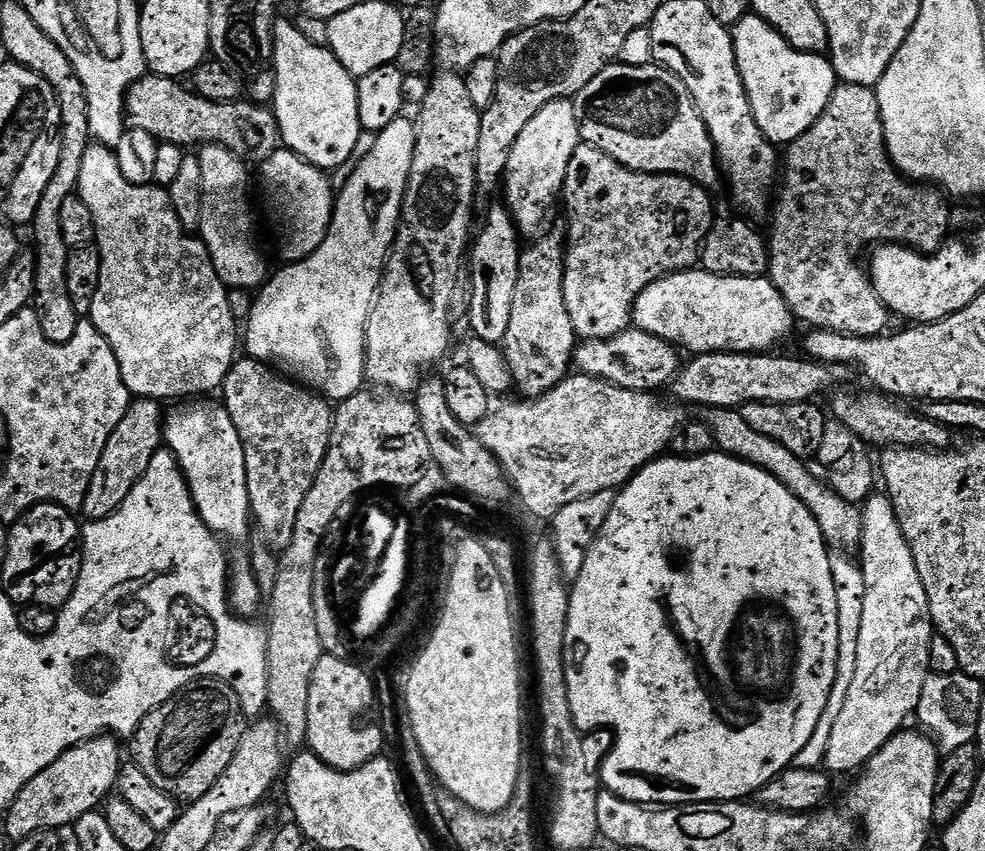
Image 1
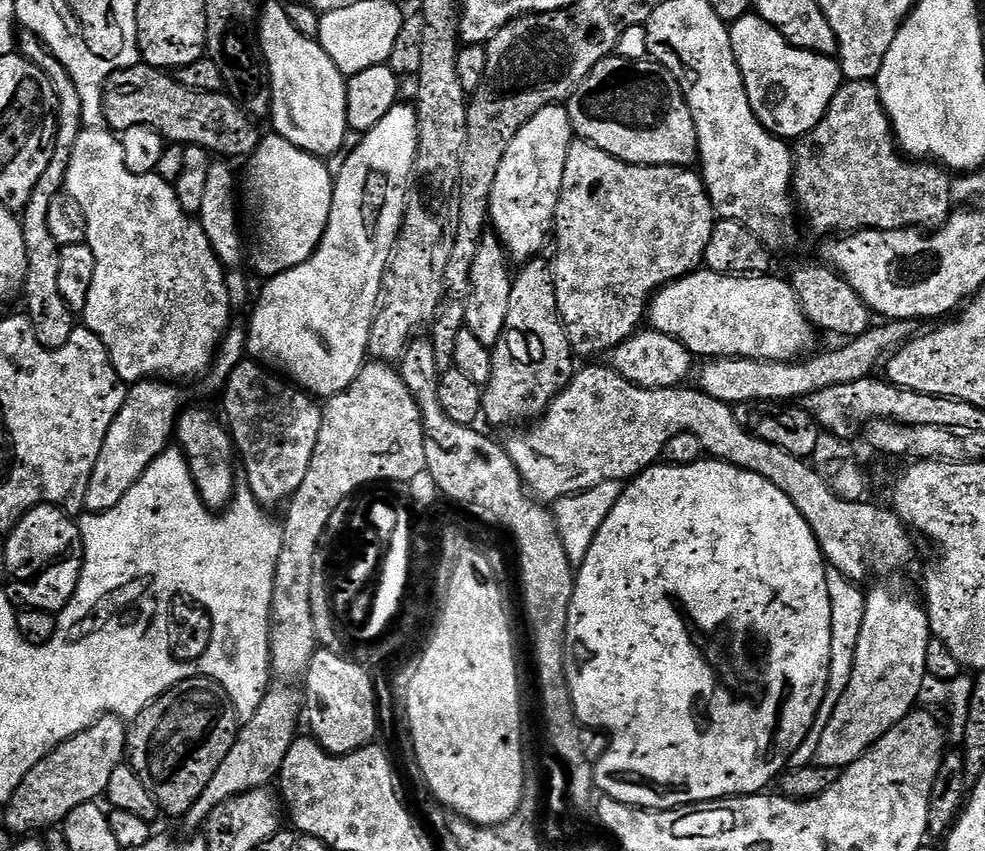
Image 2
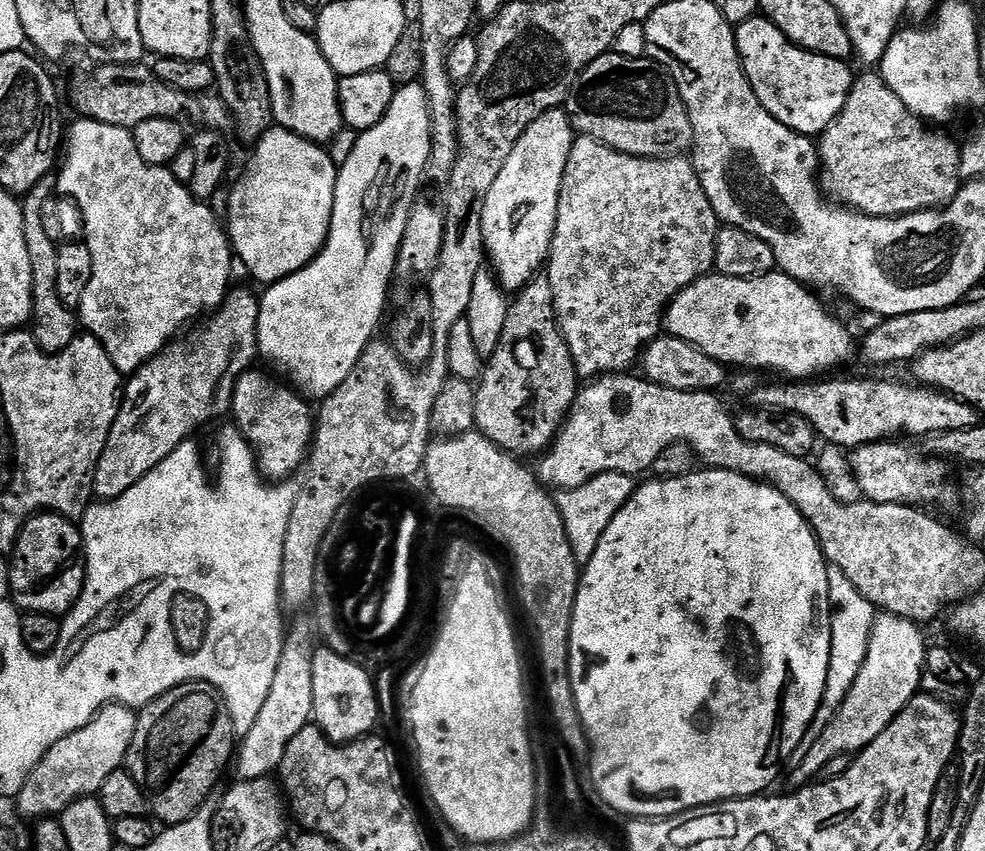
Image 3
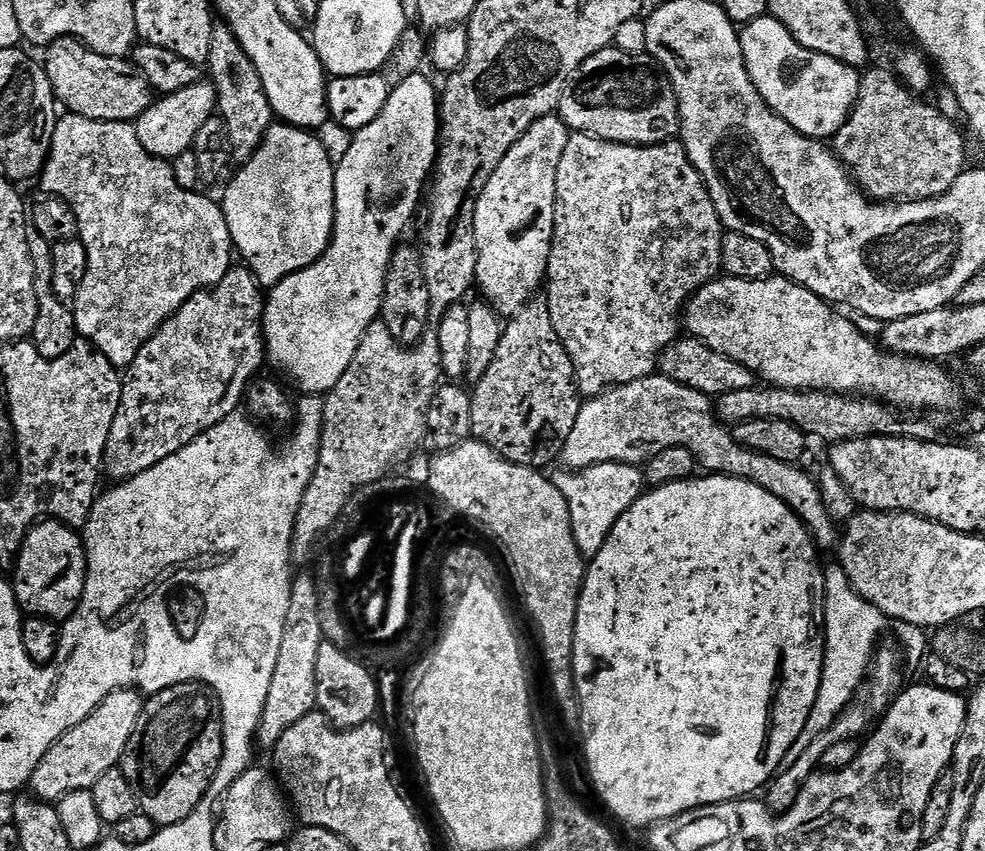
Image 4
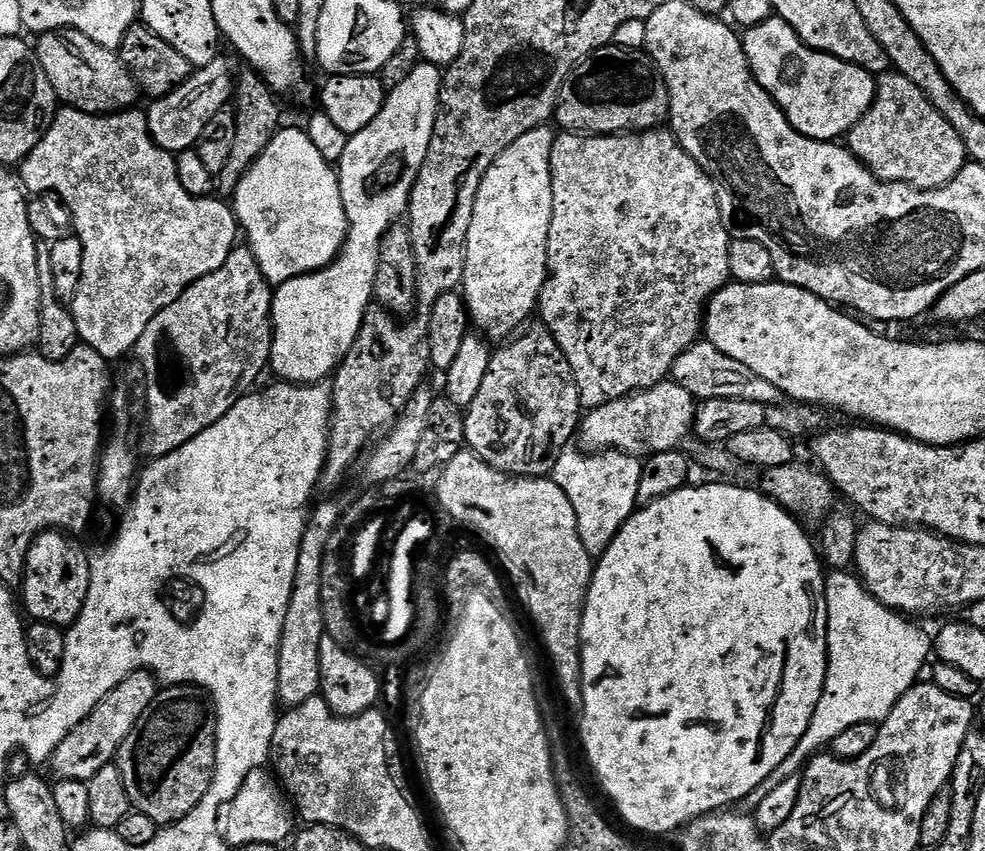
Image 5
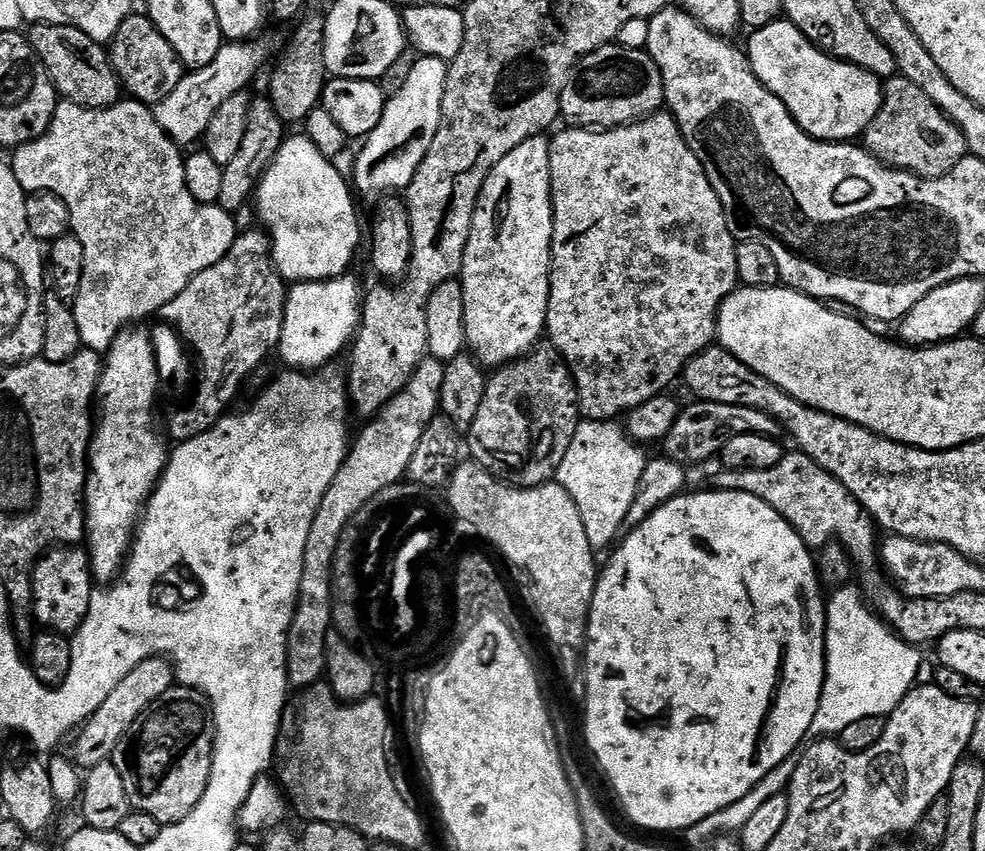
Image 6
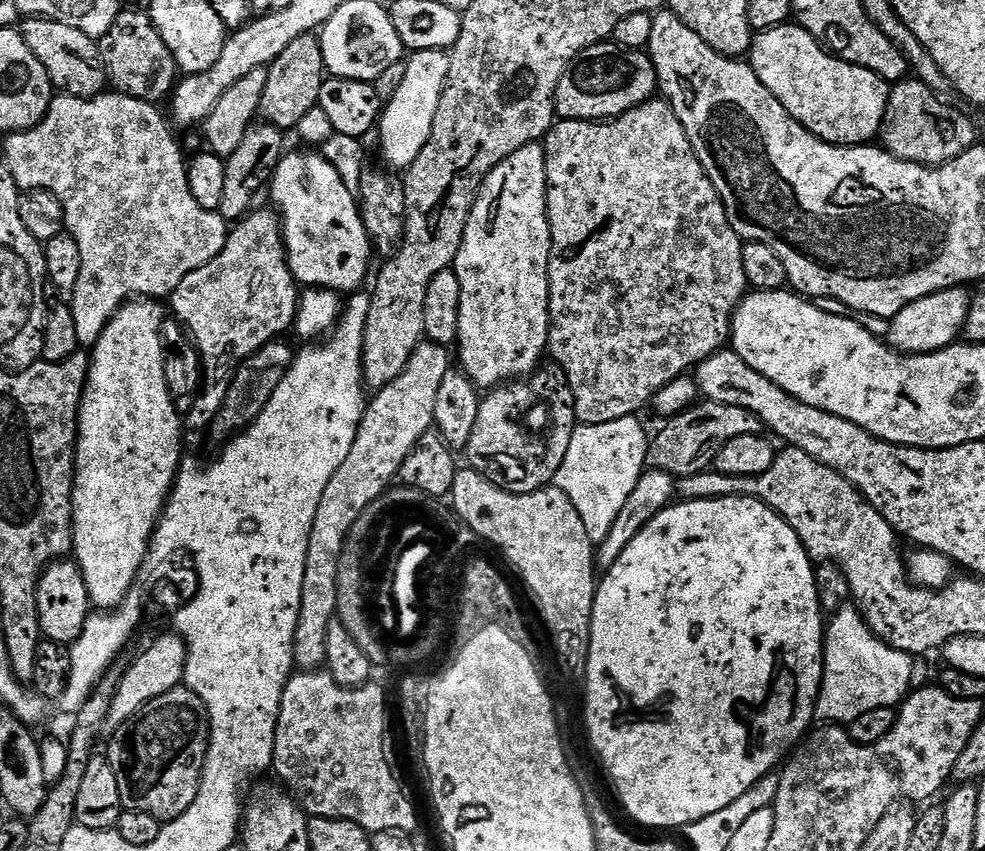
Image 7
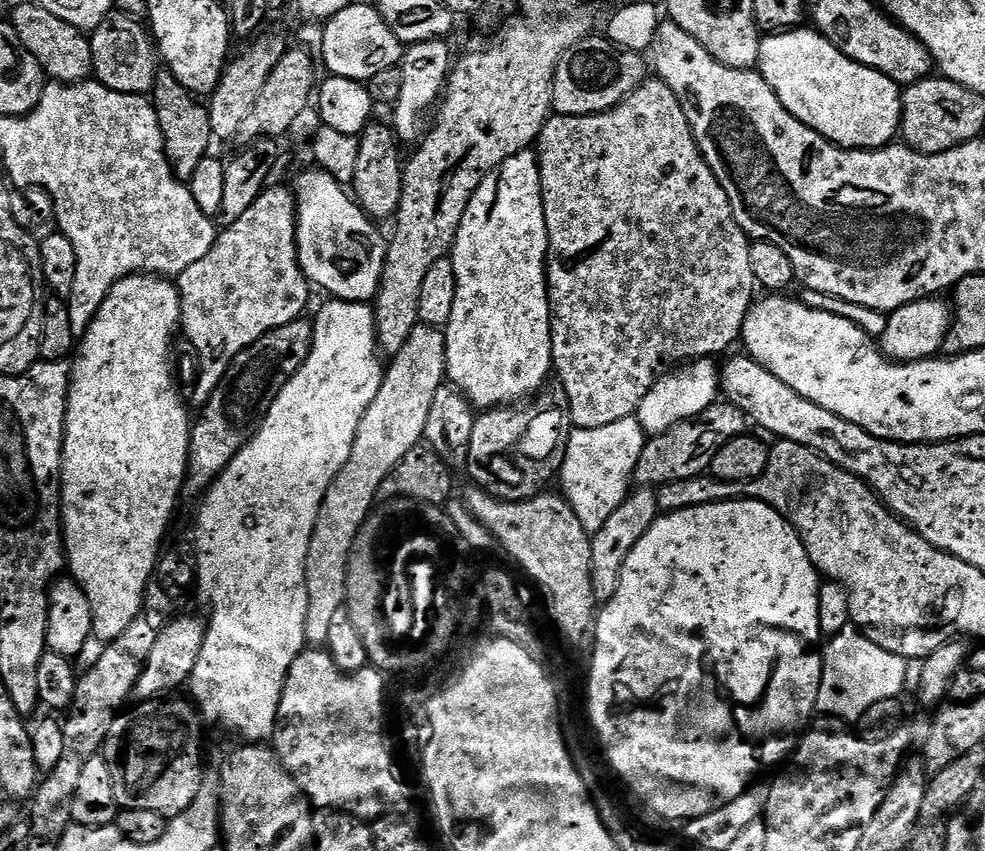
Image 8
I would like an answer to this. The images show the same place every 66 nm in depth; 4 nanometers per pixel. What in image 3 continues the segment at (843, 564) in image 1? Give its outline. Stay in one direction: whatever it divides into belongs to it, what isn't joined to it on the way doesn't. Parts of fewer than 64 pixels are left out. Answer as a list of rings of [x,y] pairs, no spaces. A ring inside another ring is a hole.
[[[829,567],[828,570],[828,601],[832,607],[830,670],[826,678],[826,690],[822,694],[820,709],[804,735],[801,744],[803,749],[812,746],[815,739],[822,734],[822,730],[826,730],[826,722],[830,722],[830,718],[834,718],[834,714],[838,710],[838,706],[842,706],[846,694],[850,694],[850,686],[854,686],[854,678],[858,678],[858,670],[862,670],[862,662],[866,658],[872,627],[878,615],[876,605],[871,604],[860,593],[858,586],[854,586],[854,582],[850,582],[850,578],[846,578],[846,574],[842,574],[842,570],[833,567]]]

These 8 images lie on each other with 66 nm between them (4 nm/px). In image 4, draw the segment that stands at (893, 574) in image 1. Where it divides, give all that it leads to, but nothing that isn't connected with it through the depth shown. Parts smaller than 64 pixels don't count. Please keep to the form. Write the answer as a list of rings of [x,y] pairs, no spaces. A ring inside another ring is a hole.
[[[892,648],[886,649],[885,652],[884,649],[877,651],[870,669],[870,676],[871,680],[873,679],[872,685],[870,685],[870,680],[867,686],[861,687],[858,693],[859,702],[849,704],[847,710],[826,731],[820,734],[818,738],[814,738],[814,742],[810,743],[810,746],[799,757],[798,762],[791,766],[790,770],[780,772],[767,785],[766,793],[768,792],[768,797],[766,797],[766,803],[773,813],[788,812],[790,806],[794,806],[794,802],[798,802],[798,794],[802,794],[802,786],[806,786],[806,782],[812,777],[812,773],[823,765],[824,755],[826,750],[830,749],[830,746],[834,746],[835,743],[843,740],[855,740],[863,737],[873,723],[872,716],[880,718],[888,711],[892,701],[896,699],[902,688],[902,683],[900,684],[899,654]],[[861,702],[864,704],[860,704]],[[868,723],[870,723],[869,728]]]

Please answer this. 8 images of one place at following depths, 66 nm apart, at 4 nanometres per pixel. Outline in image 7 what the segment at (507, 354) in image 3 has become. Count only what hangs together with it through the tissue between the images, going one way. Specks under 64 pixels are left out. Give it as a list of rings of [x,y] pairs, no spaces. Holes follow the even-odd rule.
[[[545,363],[527,378],[505,382],[481,399],[478,422],[474,422],[466,449],[467,463],[502,490],[518,494],[537,492],[555,481],[577,424],[566,374],[559,364]]]

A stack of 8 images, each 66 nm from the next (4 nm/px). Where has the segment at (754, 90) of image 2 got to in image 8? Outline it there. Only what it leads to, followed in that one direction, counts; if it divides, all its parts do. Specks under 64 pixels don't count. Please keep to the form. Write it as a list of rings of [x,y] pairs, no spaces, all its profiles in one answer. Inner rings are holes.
[[[811,27],[765,35],[760,41],[758,71],[790,115],[838,148],[887,148],[900,136],[901,85],[870,66],[846,58]]]

